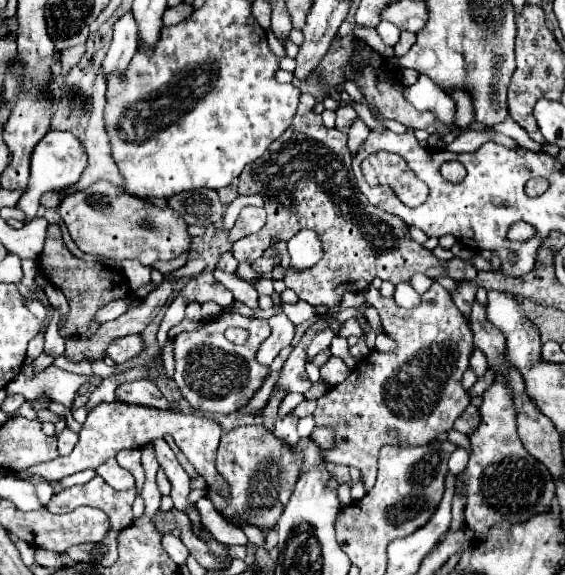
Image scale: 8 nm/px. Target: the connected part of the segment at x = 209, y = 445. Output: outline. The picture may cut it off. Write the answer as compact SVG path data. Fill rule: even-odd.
M102 403L94 411L88 413L82 429L80 429L80 441L76 443L74 451L68 457L58 457L48 463L34 465L30 469L16 471L18 477L28 479L28 477L42 477L46 481L60 481L68 475L74 475L84 469L98 469L108 457L114 457L122 449L138 449L144 447L148 441L156 437L172 435L176 445L182 449L182 453L188 457L188 461L196 467L196 471L206 479L208 485L218 485L220 493L226 495L226 481L218 477L216 467L214 467L214 457L216 449L222 437L222 425L214 419L208 417L198 417L192 413L182 413L182 411L170 411L170 413L158 413L156 409L146 409L142 405L124 405L124 403Z

